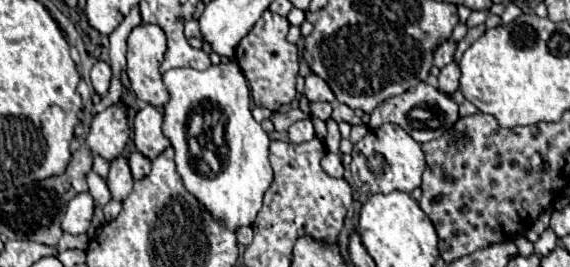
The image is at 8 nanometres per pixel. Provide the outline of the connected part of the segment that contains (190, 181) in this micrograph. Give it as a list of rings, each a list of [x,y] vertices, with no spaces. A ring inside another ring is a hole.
[[[235,62],[209,66],[203,72],[193,68],[173,68],[163,74],[163,82],[171,94],[169,104],[163,108],[163,132],[175,148],[175,164],[185,188],[227,228],[237,230],[239,226],[251,226],[261,210],[269,184],[273,182],[273,170],[269,164],[269,138],[261,124],[251,116],[251,94],[241,68]],[[193,90],[197,90],[197,98],[193,98]],[[207,100],[211,104],[219,104],[227,116],[223,134],[227,152],[217,152],[221,170],[199,168],[197,156],[191,154],[187,142],[191,112],[197,104]]]

